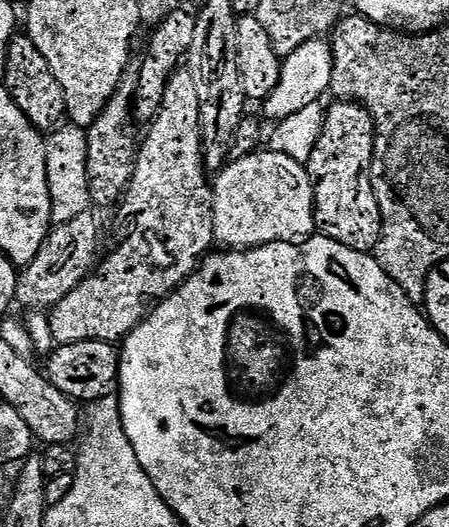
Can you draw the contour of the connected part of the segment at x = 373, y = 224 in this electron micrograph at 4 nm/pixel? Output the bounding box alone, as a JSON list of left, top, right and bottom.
[309,102,383,254]

